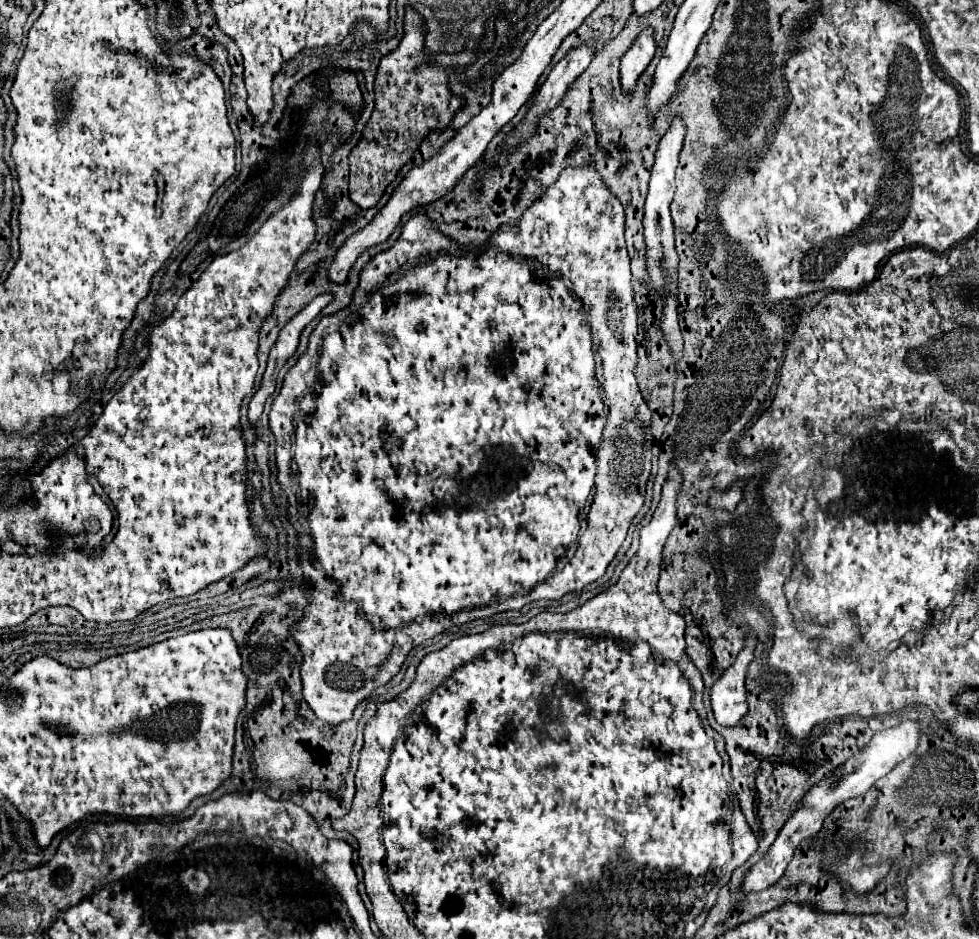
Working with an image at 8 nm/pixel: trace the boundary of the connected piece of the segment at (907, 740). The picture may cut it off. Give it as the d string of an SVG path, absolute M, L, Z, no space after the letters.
M904 720L902 724L898 724L894 728L880 730L880 732L874 734L874 738L862 750L858 750L854 756L850 756L842 766L838 766L822 782L812 786L802 796L792 818L778 832L778 838L770 846L768 854L758 864L754 864L752 870L748 872L748 876L744 878L744 890L764 890L764 888L772 886L772 882L778 882L778 878L784 874L784 870L786 870L788 862L792 860L794 850L800 846L800 842L804 838L814 838L822 830L822 822L826 820L826 816L838 804L842 804L842 802L846 802L854 796L866 794L878 778L886 776L900 760L904 760L908 754L912 754L912 748L918 746L918 736L920 736L920 724L912 722L912 720Z

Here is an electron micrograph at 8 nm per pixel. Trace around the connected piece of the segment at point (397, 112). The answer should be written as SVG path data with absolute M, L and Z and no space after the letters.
M406 8L404 38L400 46L384 56L376 74L376 108L362 132L362 140L350 154L350 200L360 208L374 208L384 194L386 186L396 178L396 172L418 150L420 140L430 130L442 130L450 124L452 116L464 106L464 100L450 92L448 74L454 66L466 68L474 60L474 48L488 48L492 44L492 30L488 28L482 44L470 40L464 54L442 54L434 64L424 64L424 26L420 14Z

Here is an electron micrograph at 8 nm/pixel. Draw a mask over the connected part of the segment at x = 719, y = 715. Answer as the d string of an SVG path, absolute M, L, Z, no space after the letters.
M748 636L746 646L738 654L736 662L712 686L712 692L710 692L712 710L720 726L736 726L748 714L744 678L746 678L748 664L754 658L754 646L756 646L756 638Z

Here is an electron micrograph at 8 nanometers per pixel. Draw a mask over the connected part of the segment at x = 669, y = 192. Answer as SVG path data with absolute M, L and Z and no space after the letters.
M680 116L670 118L670 128L666 134L660 138L660 144L656 148L656 158L652 166L652 178L650 178L650 188L648 188L648 198L646 198L646 214L644 214L644 236L646 236L646 246L648 246L648 274L654 284L654 288L660 292L660 286L664 284L664 274L660 274L660 254L668 254L668 274L672 274L672 292L676 294L676 266L678 266L678 254L674 250L674 234L672 234L672 218L670 218L670 202L674 198L674 170L678 166L678 154L682 150L682 140L684 140L686 128Z

